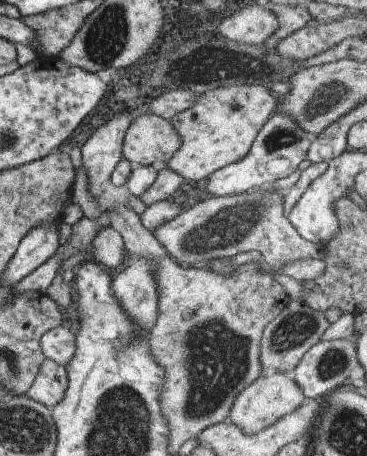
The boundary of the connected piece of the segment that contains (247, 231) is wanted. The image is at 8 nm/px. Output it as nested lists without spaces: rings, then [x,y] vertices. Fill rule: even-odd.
[[[253,188],[238,195],[209,197],[161,223],[152,235],[168,257],[181,266],[204,265],[209,259],[247,251],[257,251],[261,260],[277,272],[291,261],[321,260],[325,255],[323,244],[301,239],[283,215],[283,195],[277,189]]]

